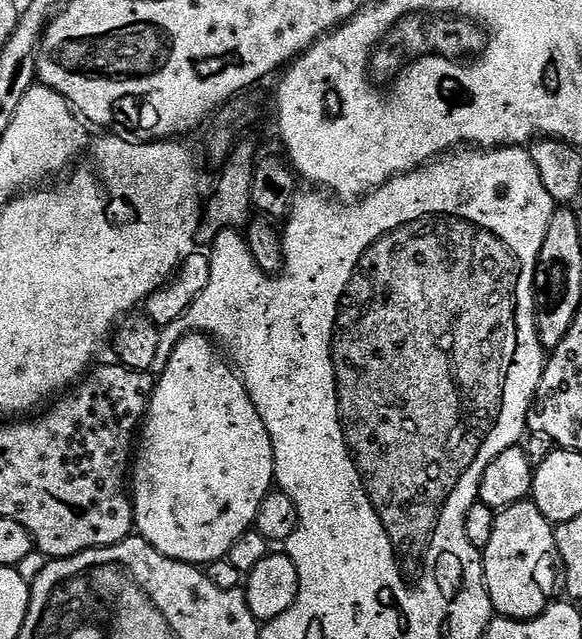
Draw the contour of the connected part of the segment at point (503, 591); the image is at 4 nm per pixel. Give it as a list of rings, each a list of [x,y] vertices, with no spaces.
[[[531,500],[511,504],[506,510],[500,511],[493,519],[491,540],[483,551],[485,563],[485,587],[494,611],[502,618],[538,618],[549,603],[559,594],[559,559],[553,536],[555,526],[539,512],[539,508]]]

